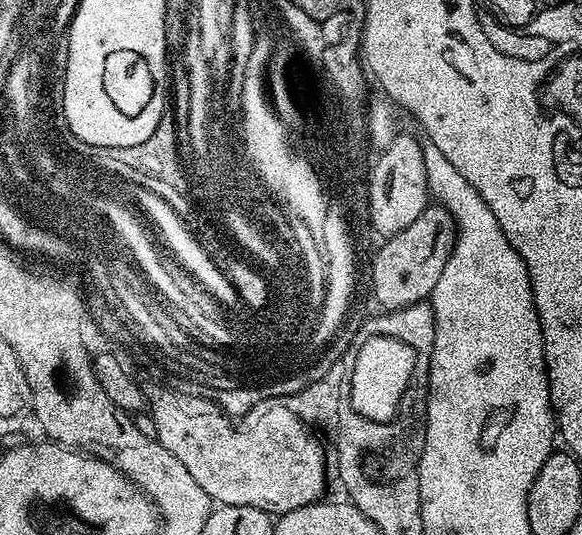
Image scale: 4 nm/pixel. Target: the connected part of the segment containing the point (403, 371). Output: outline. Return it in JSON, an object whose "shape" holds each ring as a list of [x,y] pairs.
{"shape":[[[367,341],[360,344],[357,355],[354,355],[351,368],[352,381],[350,383],[349,397],[354,400],[358,409],[362,410],[366,419],[376,422],[390,421],[396,411],[401,408],[407,387],[414,373],[417,354],[409,353],[405,347],[400,347],[394,341]]]}

